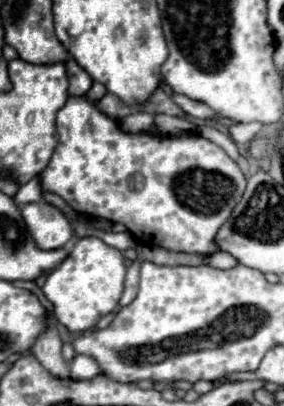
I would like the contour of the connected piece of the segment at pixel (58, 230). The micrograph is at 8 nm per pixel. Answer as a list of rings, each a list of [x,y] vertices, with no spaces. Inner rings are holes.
[[[27,203],[21,213],[29,233],[41,249],[59,249],[73,235],[71,221],[51,203]]]

